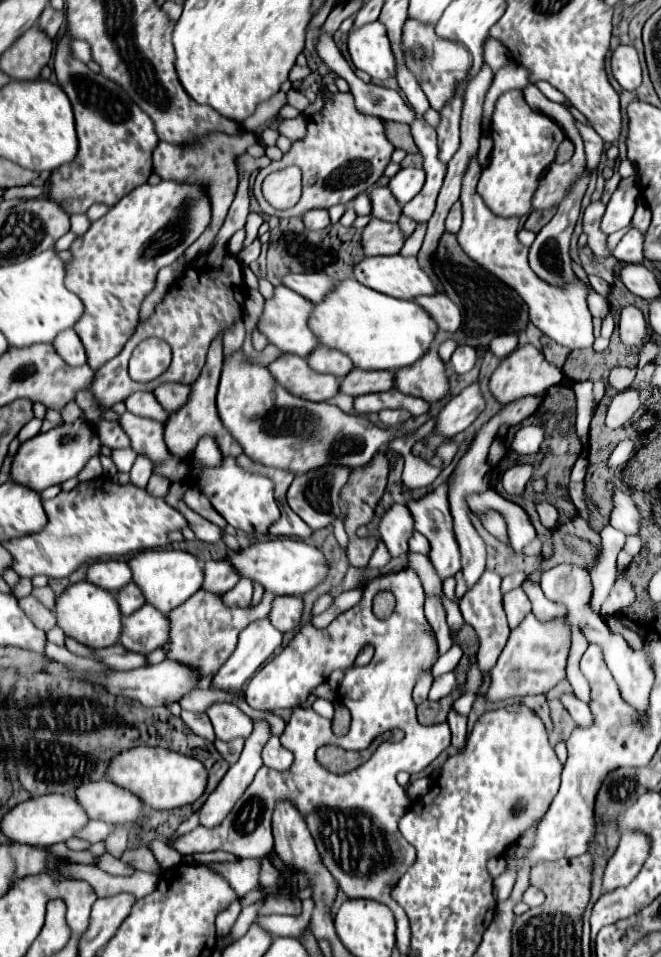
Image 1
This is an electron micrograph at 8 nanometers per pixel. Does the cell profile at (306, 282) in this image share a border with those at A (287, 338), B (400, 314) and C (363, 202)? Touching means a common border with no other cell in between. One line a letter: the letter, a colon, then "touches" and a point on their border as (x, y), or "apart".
A: touches (298, 293)
B: touches (329, 293)
C: apart

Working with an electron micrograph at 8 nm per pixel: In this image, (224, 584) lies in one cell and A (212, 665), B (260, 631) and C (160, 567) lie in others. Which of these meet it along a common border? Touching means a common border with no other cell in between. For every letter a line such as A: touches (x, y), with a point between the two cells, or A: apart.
A: touches (211, 592)
B: apart
C: touches (203, 574)

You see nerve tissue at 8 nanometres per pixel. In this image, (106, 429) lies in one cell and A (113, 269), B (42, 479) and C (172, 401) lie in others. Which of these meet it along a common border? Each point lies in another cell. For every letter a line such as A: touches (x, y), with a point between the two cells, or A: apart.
A: apart
B: touches (97, 434)
C: apart

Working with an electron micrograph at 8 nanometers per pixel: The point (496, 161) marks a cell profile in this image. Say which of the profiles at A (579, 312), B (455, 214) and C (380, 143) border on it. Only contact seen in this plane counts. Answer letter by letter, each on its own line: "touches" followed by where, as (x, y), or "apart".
A: touches (483, 199)
B: apart
C: apart

